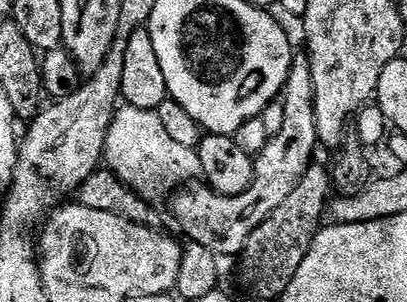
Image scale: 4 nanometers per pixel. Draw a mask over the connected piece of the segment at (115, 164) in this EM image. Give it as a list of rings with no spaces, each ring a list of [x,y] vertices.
[[[123,104],[115,112],[114,122],[110,124],[108,169],[130,190],[151,203],[157,202],[157,197],[162,197],[165,193],[173,194],[179,187],[197,182],[202,175],[197,149],[175,143],[168,136],[164,123],[160,123],[157,111],[128,104]]]

